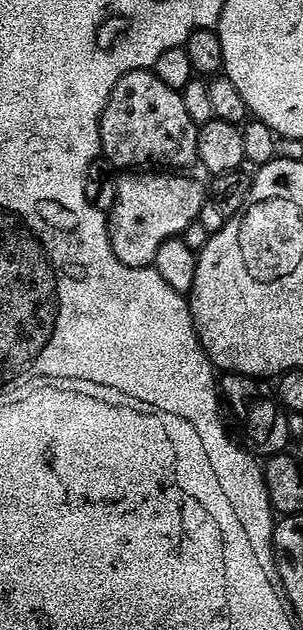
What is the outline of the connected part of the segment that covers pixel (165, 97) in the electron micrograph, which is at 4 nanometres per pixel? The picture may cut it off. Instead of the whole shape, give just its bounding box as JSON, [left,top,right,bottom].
[101,69,200,171]

